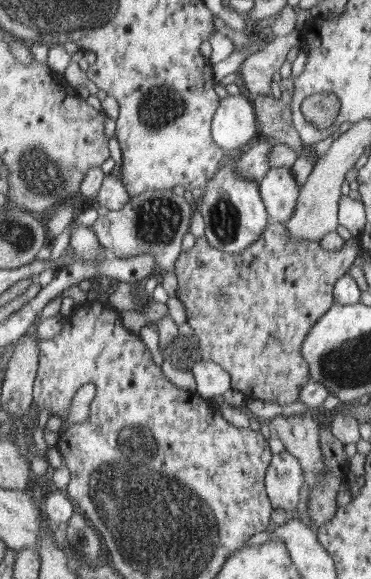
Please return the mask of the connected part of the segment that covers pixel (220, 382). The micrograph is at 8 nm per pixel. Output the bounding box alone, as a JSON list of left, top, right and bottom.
[191,362,232,398]

